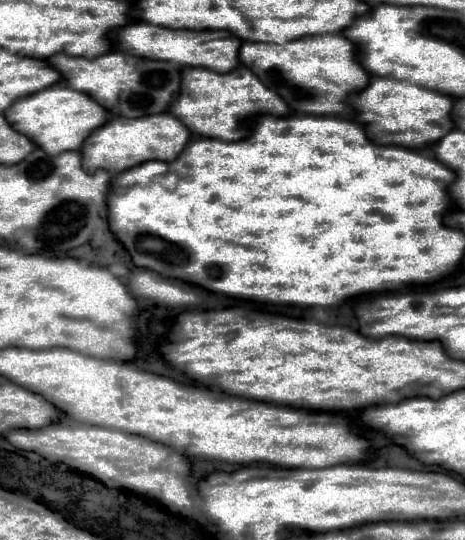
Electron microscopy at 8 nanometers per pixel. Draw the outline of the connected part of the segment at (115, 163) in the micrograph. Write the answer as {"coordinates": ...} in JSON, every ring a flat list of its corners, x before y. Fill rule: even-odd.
{"coordinates":[[171,113,147,115,139,119,113,117,85,139,85,147,81,147,81,163,83,163,83,169,87,171,105,169,117,175,129,167,135,167,151,159,167,161,167,163,173,161,183,151,187,139,189,139,187,129,183,129,179,119,171,117],[83,149,85,149,85,159,83,159]]}

